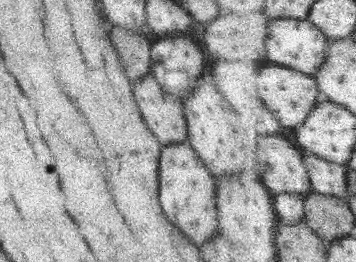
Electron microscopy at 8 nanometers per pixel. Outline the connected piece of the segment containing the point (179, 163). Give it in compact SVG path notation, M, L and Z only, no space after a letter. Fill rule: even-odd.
M187 140L162 146L158 162L159 204L167 220L177 226L191 244L201 246L217 234L216 182L207 166L197 160Z

